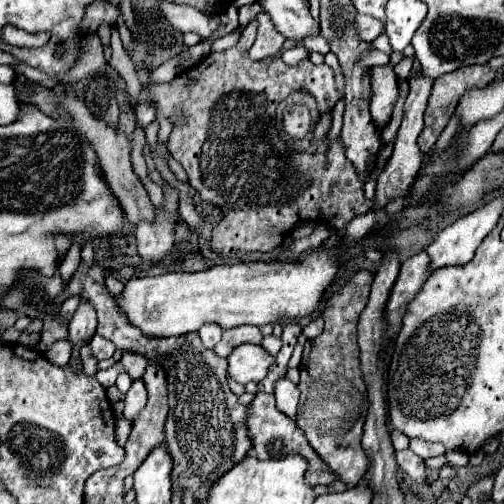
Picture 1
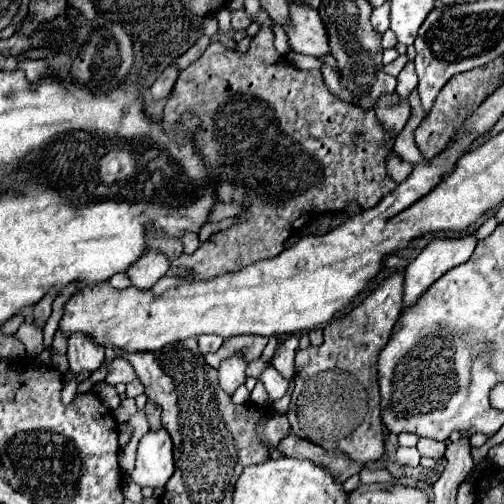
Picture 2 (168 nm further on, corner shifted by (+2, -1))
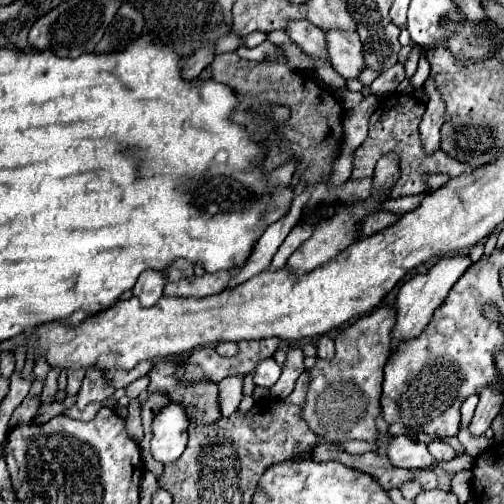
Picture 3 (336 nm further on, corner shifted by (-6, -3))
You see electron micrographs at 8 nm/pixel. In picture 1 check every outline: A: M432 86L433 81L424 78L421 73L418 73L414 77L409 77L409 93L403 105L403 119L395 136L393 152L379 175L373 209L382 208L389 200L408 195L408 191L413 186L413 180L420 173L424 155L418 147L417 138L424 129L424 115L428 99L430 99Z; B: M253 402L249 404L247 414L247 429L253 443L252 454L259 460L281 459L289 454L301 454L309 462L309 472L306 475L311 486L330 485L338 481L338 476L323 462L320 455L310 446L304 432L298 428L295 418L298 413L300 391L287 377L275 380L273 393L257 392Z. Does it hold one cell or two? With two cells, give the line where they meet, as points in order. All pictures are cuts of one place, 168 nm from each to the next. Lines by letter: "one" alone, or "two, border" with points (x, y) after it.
A: one
B: two, border (273, 393), (276, 407), (294, 419)

